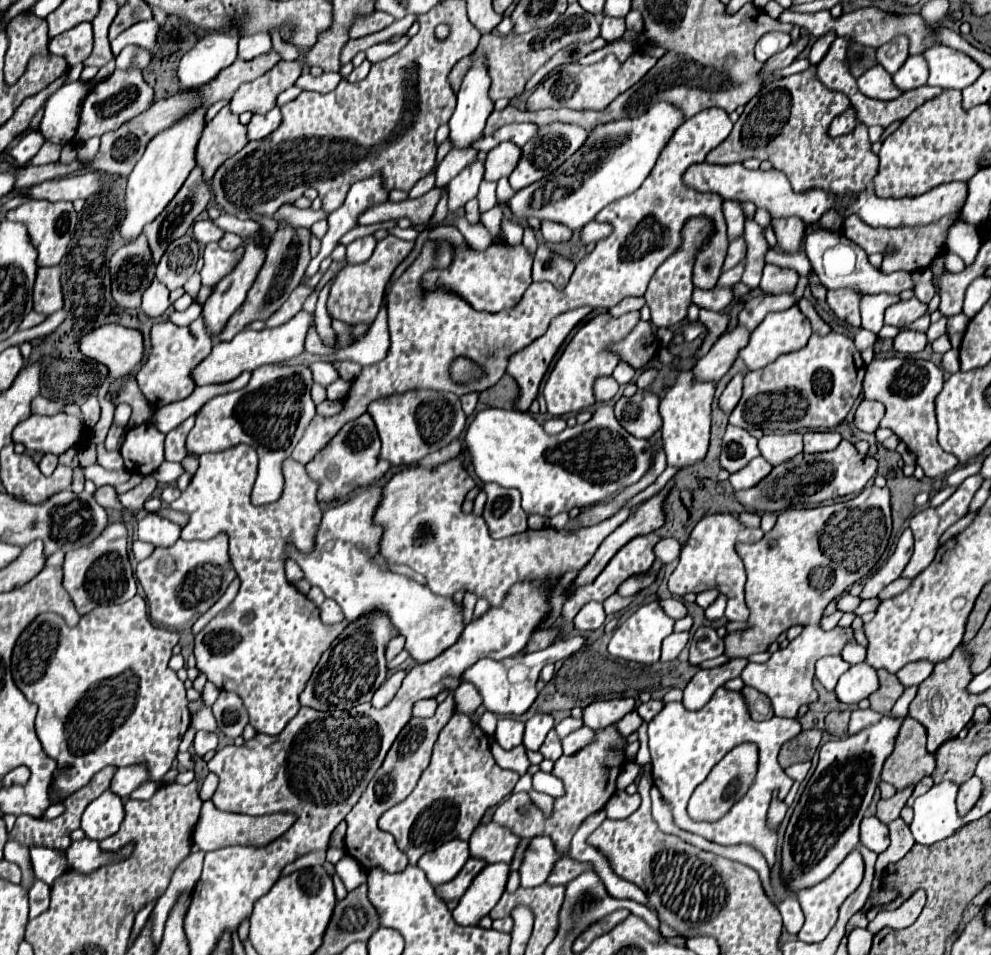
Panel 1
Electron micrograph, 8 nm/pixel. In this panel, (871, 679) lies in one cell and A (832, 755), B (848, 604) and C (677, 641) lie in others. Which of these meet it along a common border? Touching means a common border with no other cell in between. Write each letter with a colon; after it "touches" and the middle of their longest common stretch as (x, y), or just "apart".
A: apart
B: apart
C: apart

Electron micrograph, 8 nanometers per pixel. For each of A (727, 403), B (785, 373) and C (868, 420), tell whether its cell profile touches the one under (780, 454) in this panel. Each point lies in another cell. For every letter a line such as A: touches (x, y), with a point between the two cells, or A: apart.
A: apart
B: touches (780, 432)
C: apart

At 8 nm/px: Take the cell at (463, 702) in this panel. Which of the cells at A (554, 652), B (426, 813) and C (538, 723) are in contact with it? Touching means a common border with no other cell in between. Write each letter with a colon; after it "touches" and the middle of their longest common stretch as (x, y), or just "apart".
A: touches (476, 688)
B: touches (464, 714)
C: apart

